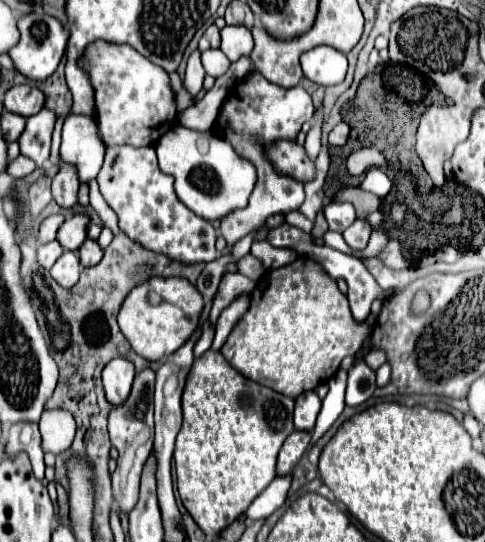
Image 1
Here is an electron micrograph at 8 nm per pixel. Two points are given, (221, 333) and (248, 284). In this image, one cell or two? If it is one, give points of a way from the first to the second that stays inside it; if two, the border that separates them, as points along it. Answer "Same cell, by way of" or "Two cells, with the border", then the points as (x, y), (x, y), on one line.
Two cells, with the border (216, 325), (220, 313), (234, 299), (243, 294), (251, 294)

